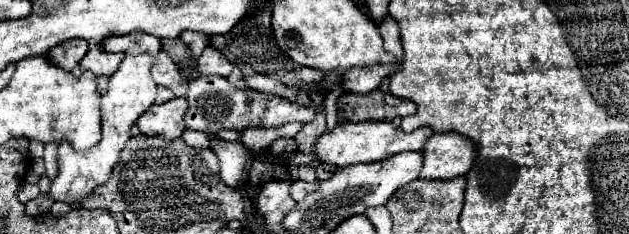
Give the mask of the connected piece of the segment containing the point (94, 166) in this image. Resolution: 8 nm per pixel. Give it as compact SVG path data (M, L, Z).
M134 31L122 37L116 35L104 39L102 47L106 51L126 53L126 59L120 63L118 71L108 79L108 91L100 97L102 139L98 145L82 153L75 151L65 140L58 144L58 173L50 181L50 193L48 193L54 201L64 201L70 205L80 203L94 191L94 187L104 185L112 177L112 169L118 163L126 141L130 139L130 127L156 99L156 83L150 75L150 67L154 65L154 59L160 51L158 37Z

